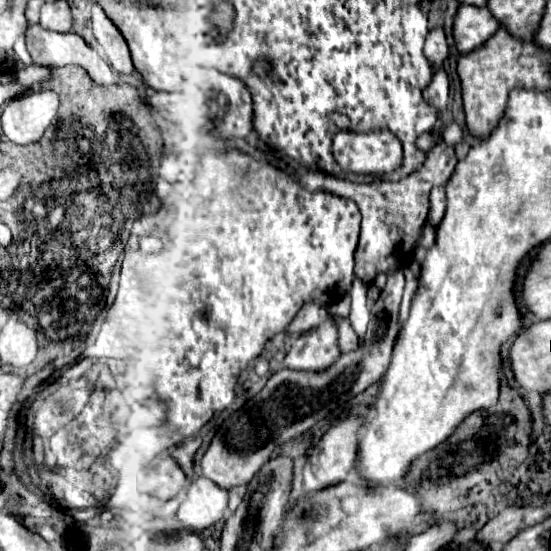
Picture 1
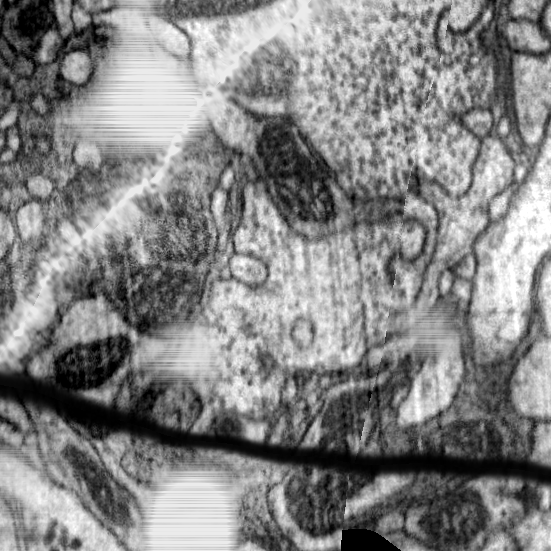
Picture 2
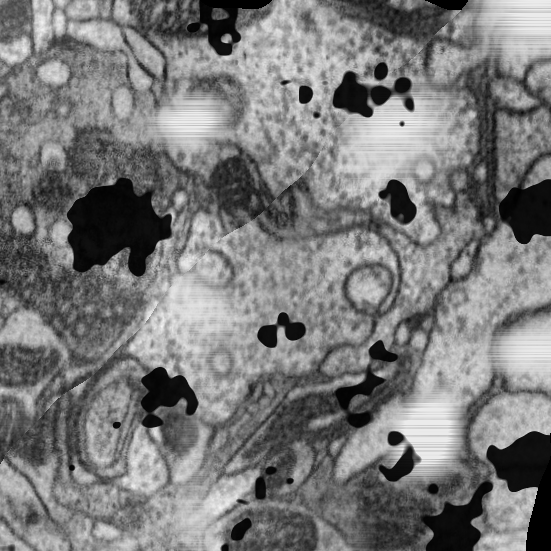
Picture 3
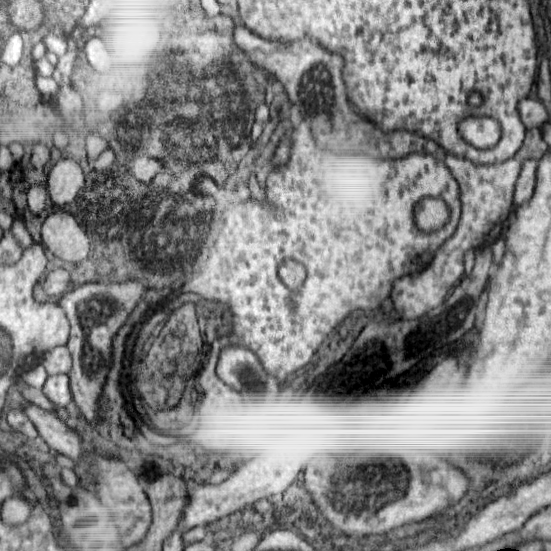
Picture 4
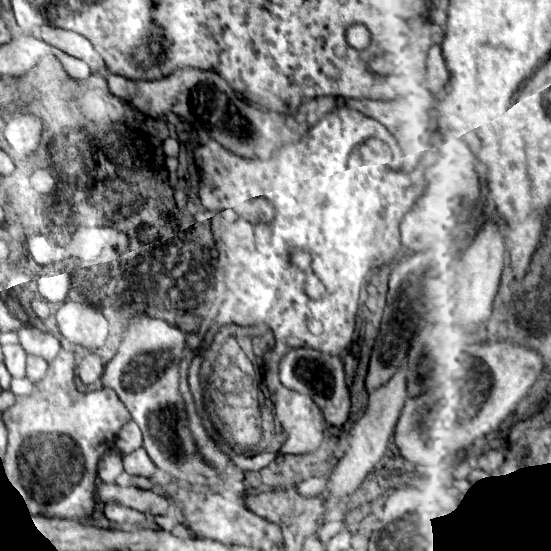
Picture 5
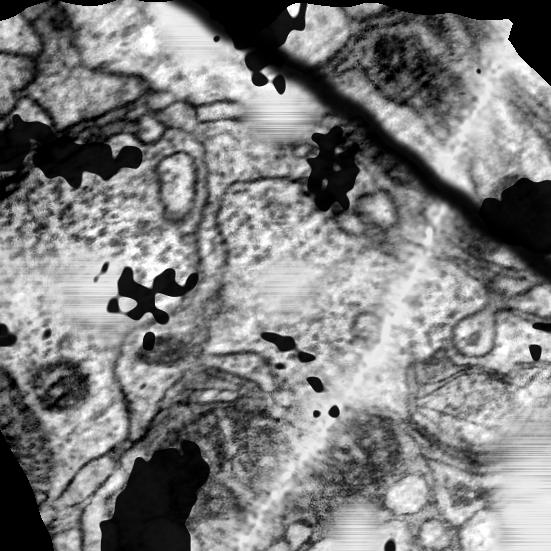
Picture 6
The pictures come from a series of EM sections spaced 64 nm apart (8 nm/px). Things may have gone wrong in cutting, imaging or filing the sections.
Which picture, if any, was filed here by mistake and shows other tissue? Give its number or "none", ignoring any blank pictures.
none

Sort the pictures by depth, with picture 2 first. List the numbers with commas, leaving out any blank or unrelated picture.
2, 3, 5, 4, 6, 1

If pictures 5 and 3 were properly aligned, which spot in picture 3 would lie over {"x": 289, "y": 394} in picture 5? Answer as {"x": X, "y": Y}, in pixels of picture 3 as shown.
{"x": 144, "y": 438}

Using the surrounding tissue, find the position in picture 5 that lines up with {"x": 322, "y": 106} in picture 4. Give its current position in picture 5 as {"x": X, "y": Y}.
{"x": 222, "y": 110}

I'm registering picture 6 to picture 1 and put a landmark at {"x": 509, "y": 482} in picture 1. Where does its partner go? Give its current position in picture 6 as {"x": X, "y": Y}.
{"x": 445, "y": 19}

